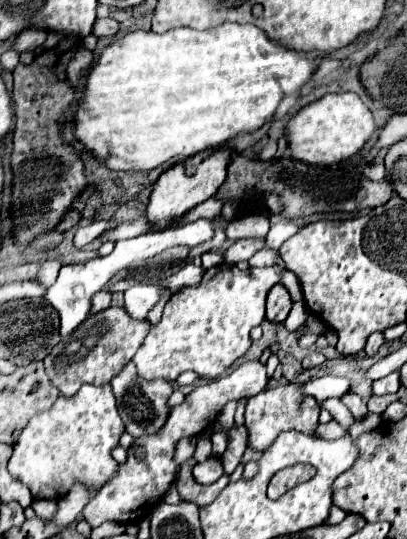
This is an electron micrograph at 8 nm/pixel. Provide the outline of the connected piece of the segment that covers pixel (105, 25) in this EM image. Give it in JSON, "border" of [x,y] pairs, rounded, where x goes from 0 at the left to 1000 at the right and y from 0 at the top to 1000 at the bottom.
{"border":[[[248,33],[233,41],[229,48],[229,63],[238,71],[253,71],[253,67],[283,67],[292,59],[292,41],[278,37],[278,33]]]}

